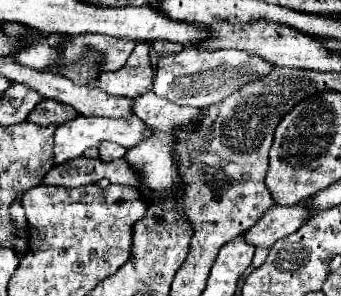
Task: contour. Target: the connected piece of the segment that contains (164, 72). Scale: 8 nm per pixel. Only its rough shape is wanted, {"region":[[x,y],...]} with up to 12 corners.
{"region":[[239,49],[159,57],[153,91],[207,107],[267,77]]}

